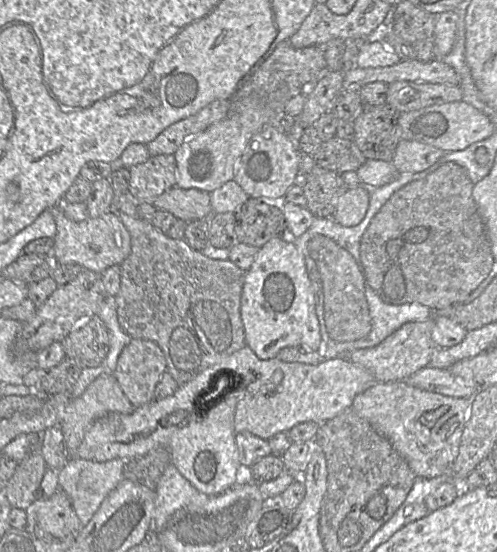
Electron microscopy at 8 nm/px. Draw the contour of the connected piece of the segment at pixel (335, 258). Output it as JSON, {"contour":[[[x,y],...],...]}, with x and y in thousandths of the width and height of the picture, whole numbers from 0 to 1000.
{"contour":[[[879,306],[809,313],[773,337],[744,341],[736,389],[716,409],[692,411],[668,393],[634,393],[612,424],[588,433],[612,464],[630,520],[648,634],[656,647],[692,647],[710,634],[755,629],[815,585],[855,582],[873,574],[869,560],[841,547],[785,553],[763,540],[736,509],[724,469],[724,437],[748,395],[797,346],[875,308]]]}

